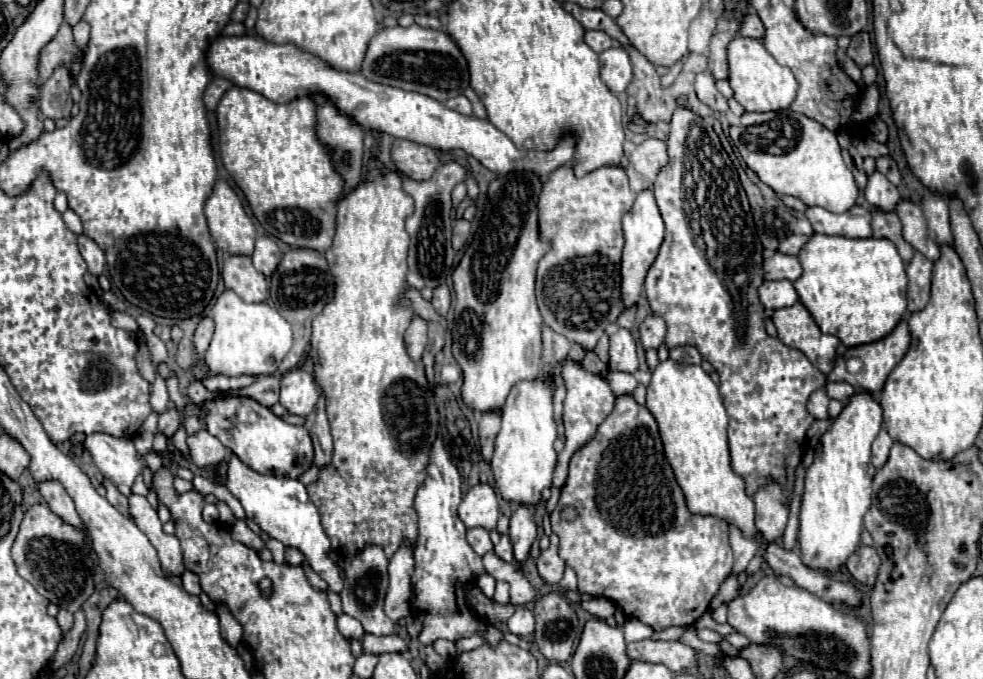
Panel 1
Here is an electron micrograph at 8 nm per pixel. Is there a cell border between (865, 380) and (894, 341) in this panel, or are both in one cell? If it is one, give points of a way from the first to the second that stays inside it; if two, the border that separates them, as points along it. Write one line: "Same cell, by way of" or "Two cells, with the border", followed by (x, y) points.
Same cell, by way of (870, 367), (887, 349)

